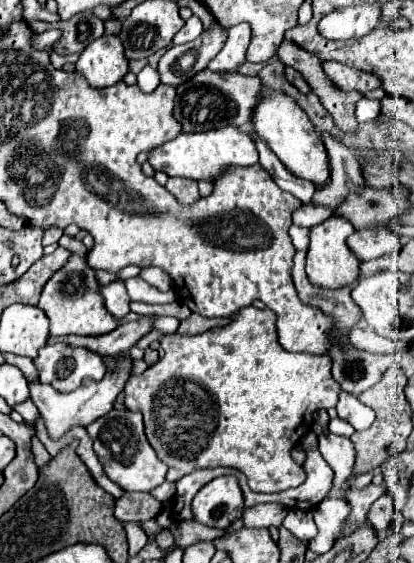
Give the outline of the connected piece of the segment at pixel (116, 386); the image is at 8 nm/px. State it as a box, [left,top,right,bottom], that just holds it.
[28,354,130,438]

